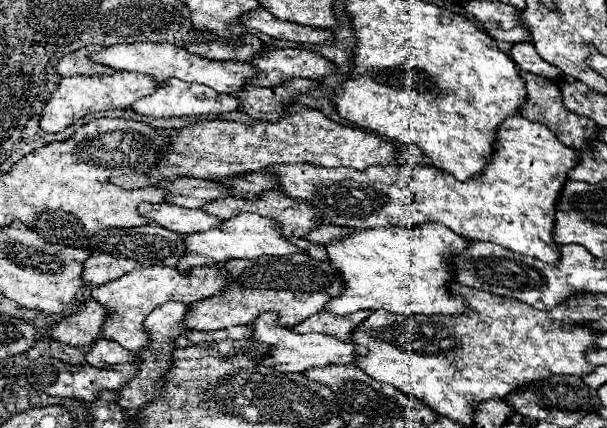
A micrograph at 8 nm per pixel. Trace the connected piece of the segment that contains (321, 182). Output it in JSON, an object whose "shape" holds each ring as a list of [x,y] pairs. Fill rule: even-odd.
{"shape":[[[513,115],[513,117],[507,117],[503,123],[501,123],[501,129],[499,129],[499,139],[497,139],[497,145],[495,145],[495,153],[493,153],[493,159],[491,163],[481,171],[477,173],[475,177],[471,177],[469,181],[457,181],[451,173],[445,173],[441,169],[435,169],[435,167],[429,167],[429,165],[385,165],[385,167],[367,167],[365,171],[357,171],[357,169],[351,169],[351,167],[313,167],[313,165],[275,165],[273,167],[273,173],[279,175],[279,181],[281,181],[281,187],[283,191],[287,191],[291,197],[301,197],[305,201],[311,201],[323,215],[325,215],[325,221],[333,223],[333,225],[341,225],[341,227],[351,227],[351,229],[377,229],[377,227],[389,227],[389,225],[395,225],[395,227],[417,227],[417,225],[423,225],[423,223],[443,223],[447,225],[451,231],[455,231],[457,235],[465,237],[465,239],[473,239],[473,241],[491,241],[491,243],[497,243],[505,249],[511,249],[515,253],[521,253],[521,255],[529,255],[529,257],[537,257],[545,263],[555,263],[559,261],[559,245],[553,241],[553,225],[555,225],[555,213],[557,213],[557,201],[559,201],[559,195],[561,195],[561,189],[565,187],[565,181],[567,181],[567,173],[573,171],[577,165],[579,165],[579,153],[567,145],[563,145],[555,133],[551,133],[549,129],[545,129],[545,125],[541,123],[535,123],[535,121],[529,121],[525,117],[519,117],[519,115]]]}

